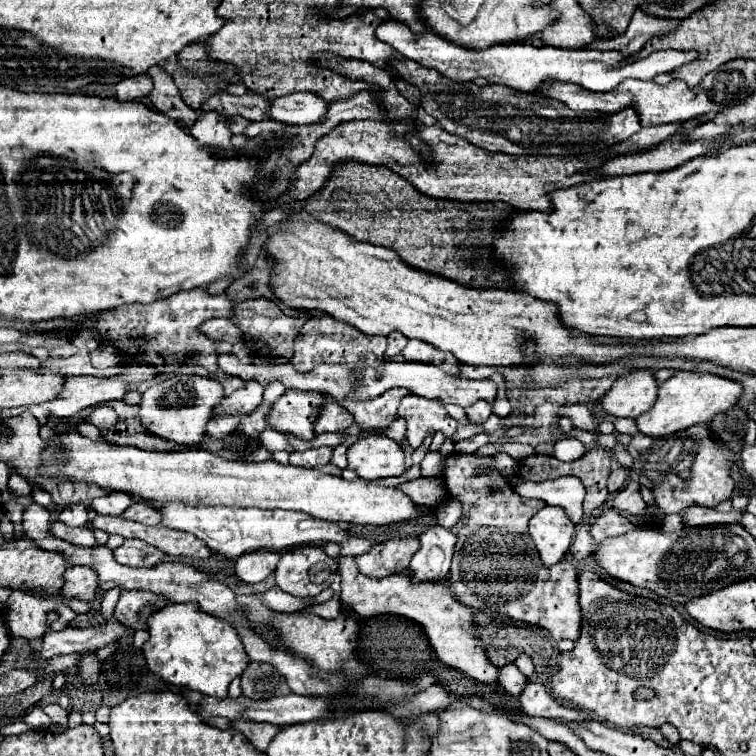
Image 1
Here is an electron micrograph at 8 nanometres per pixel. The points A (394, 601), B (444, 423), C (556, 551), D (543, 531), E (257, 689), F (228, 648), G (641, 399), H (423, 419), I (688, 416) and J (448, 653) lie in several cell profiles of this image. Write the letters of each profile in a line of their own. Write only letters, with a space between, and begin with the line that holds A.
A J
B H
C D
E
F
G
I

